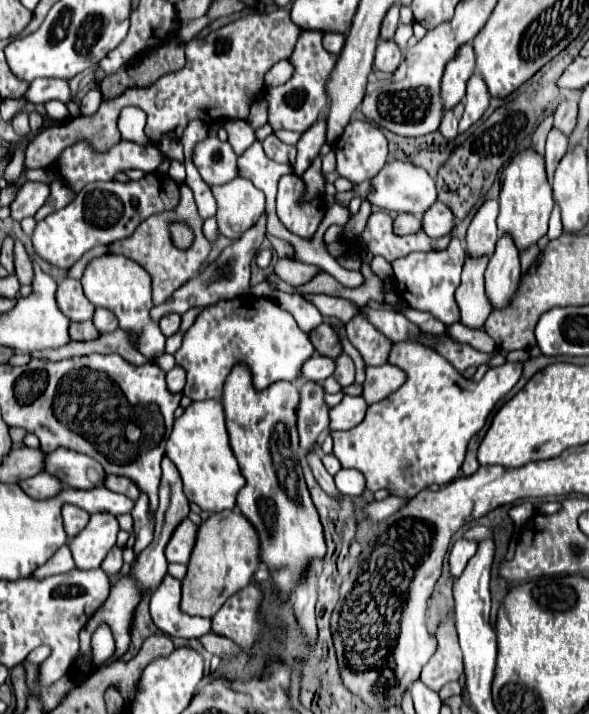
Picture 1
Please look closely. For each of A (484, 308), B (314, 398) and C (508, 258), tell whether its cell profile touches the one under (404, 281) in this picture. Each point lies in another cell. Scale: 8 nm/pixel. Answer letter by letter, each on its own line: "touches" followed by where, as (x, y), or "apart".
A: touches (457, 287)
B: apart
C: apart

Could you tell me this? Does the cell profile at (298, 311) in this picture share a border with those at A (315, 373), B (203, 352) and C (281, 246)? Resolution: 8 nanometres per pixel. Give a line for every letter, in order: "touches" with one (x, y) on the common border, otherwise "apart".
A: apart
B: touches (290, 313)
C: apart

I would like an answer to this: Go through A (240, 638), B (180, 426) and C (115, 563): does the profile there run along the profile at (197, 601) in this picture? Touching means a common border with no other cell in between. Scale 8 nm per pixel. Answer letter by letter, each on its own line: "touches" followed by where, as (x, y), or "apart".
A: touches (230, 596)
B: touches (222, 510)
C: apart

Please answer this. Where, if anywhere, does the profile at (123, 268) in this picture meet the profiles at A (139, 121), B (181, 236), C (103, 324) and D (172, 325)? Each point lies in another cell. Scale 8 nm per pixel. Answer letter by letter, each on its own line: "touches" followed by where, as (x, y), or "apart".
A: apart
B: apart
C: touches (111, 312)
D: touches (161, 330)

